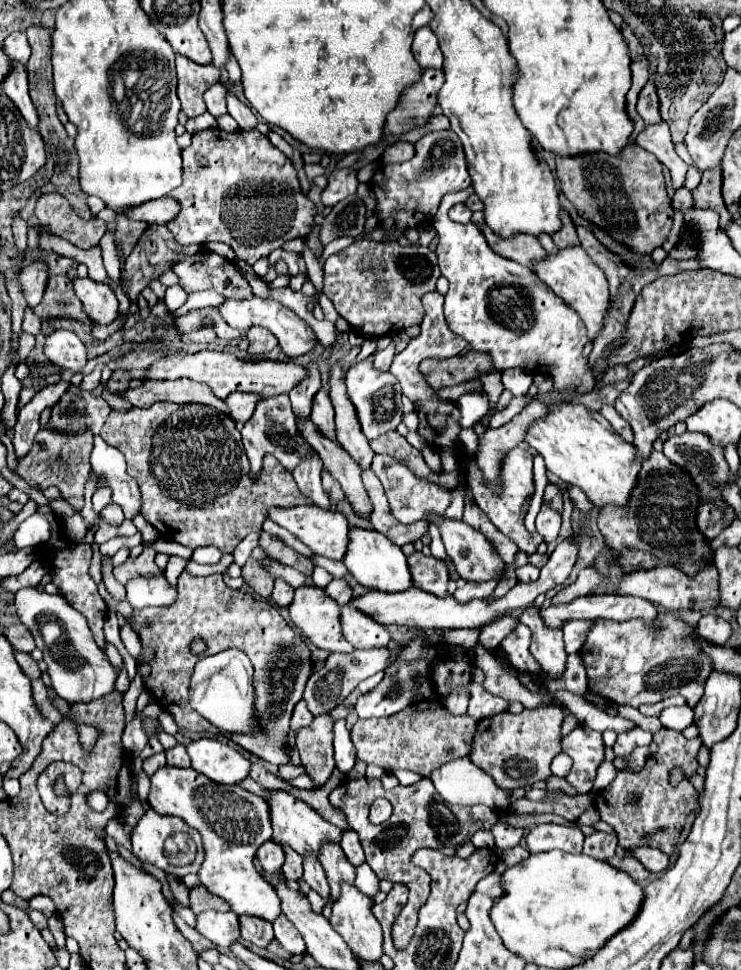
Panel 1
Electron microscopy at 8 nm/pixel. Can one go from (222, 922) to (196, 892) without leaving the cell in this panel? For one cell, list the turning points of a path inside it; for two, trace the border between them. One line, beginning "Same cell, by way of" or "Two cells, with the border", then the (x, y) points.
Two cells, with the border (197, 914), (204, 913), (205, 911), (210, 910), (217, 910), (220, 912), (227, 912), (230, 910)

